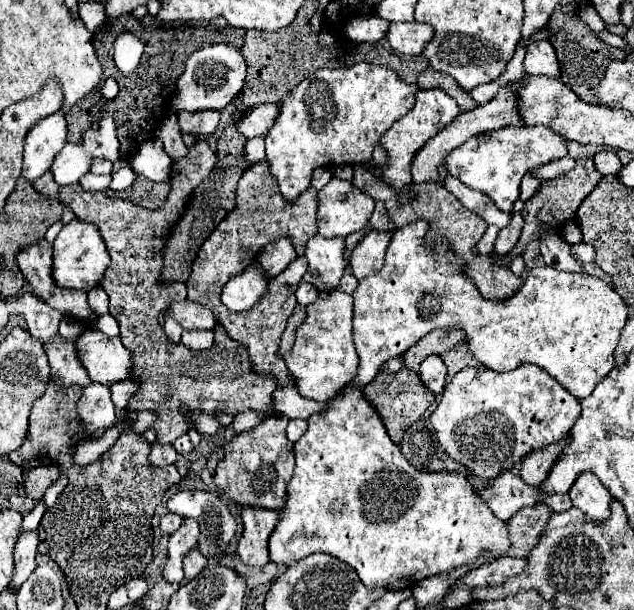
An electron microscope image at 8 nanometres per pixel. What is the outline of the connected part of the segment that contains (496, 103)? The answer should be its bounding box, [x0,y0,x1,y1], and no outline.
[411,87,521,183]

